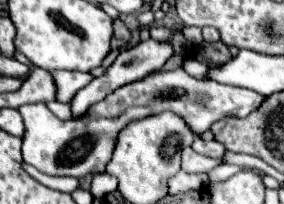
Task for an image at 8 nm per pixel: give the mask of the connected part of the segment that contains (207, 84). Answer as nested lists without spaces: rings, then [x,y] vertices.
[[[182,68],[172,72],[154,72],[138,82],[130,82],[120,86],[116,92],[108,94],[104,100],[94,104],[84,116],[72,120],[58,120],[46,104],[24,104],[18,112],[24,118],[26,134],[22,142],[22,156],[26,164],[32,164],[44,174],[50,176],[74,176],[82,178],[86,174],[104,172],[108,160],[112,158],[116,138],[120,130],[124,130],[132,120],[140,120],[152,114],[160,114],[164,110],[172,110],[180,114],[188,126],[202,134],[210,128],[212,122],[238,116],[244,118],[252,110],[256,110],[264,102],[264,96],[238,86],[220,84],[214,80],[196,80],[188,76]]]

